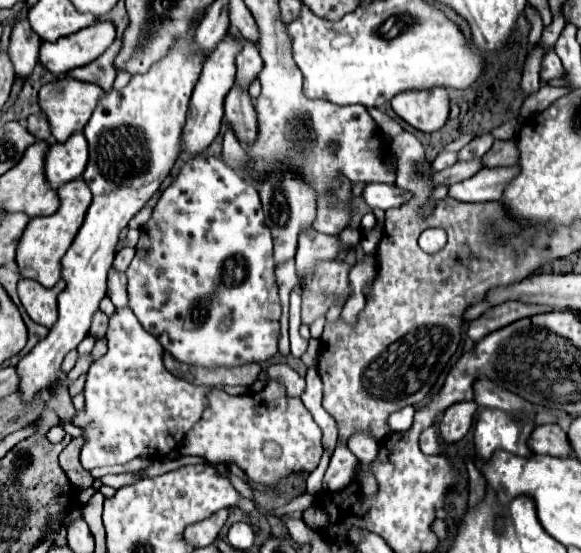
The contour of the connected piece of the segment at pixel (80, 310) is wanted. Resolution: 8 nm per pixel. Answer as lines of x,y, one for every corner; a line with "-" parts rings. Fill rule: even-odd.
196,24
178,36
168,54
154,62
148,72
134,74
120,90
104,92
84,128
90,156
82,178
92,192
92,204
80,232
60,262
60,274
66,288
58,294
58,320
48,336
42,338
16,366
22,376
20,390
26,402
30,402
36,392
50,386
50,380
58,376
64,356
88,336
92,314
106,296
106,274
114,262
114,246
120,230
126,228
130,218
160,188
180,156
188,102
206,60
202,50
194,44
194,28

